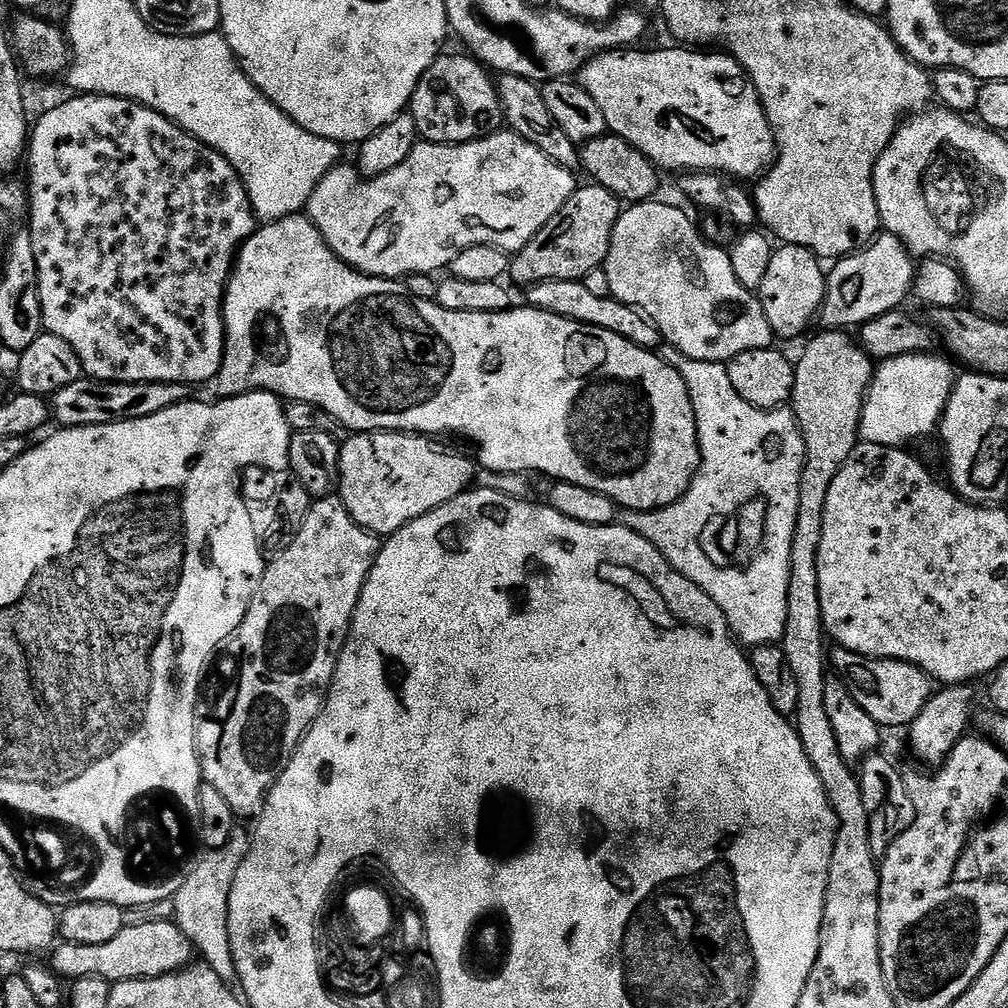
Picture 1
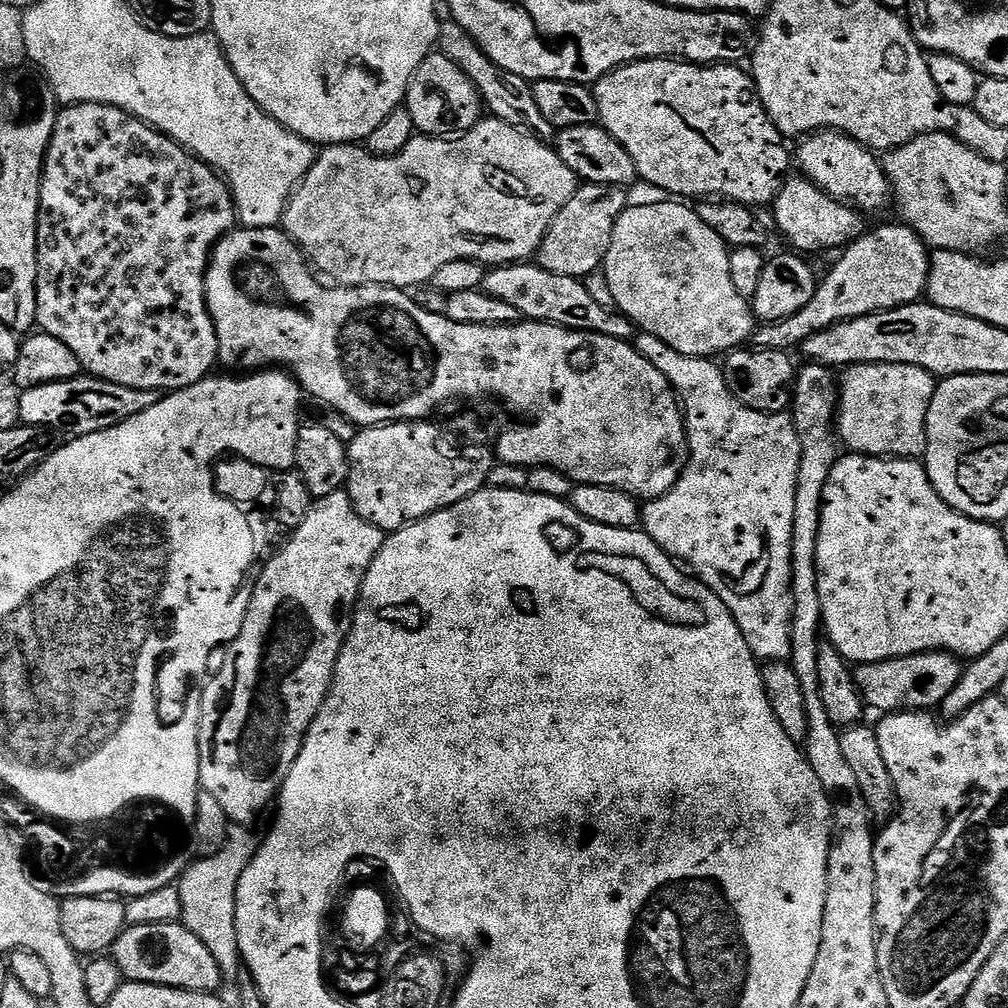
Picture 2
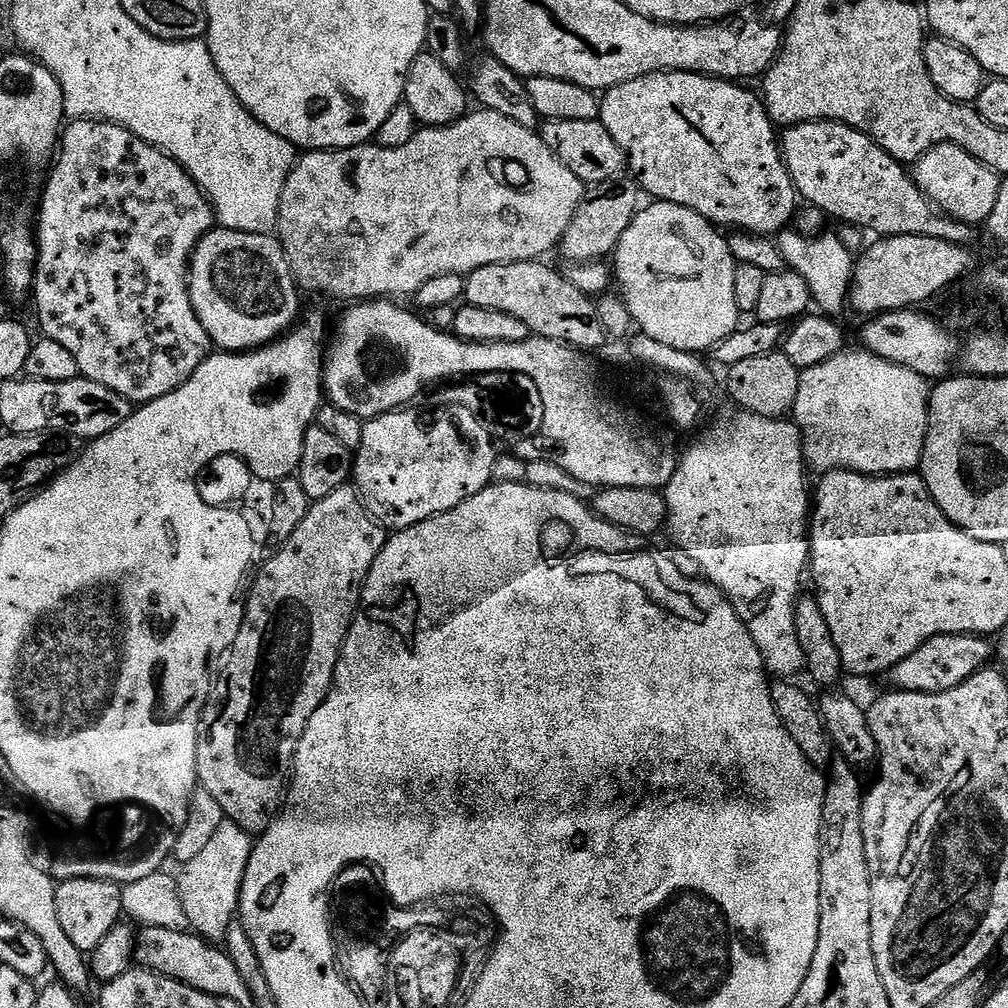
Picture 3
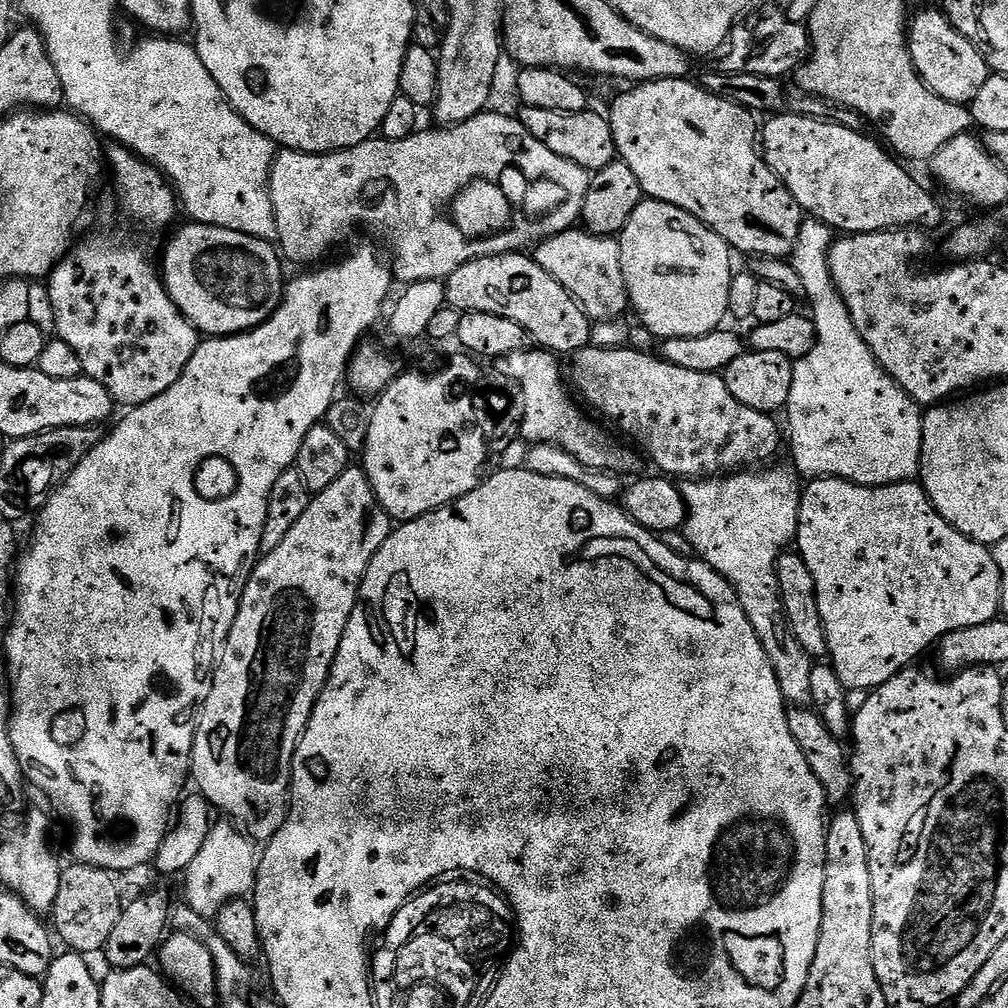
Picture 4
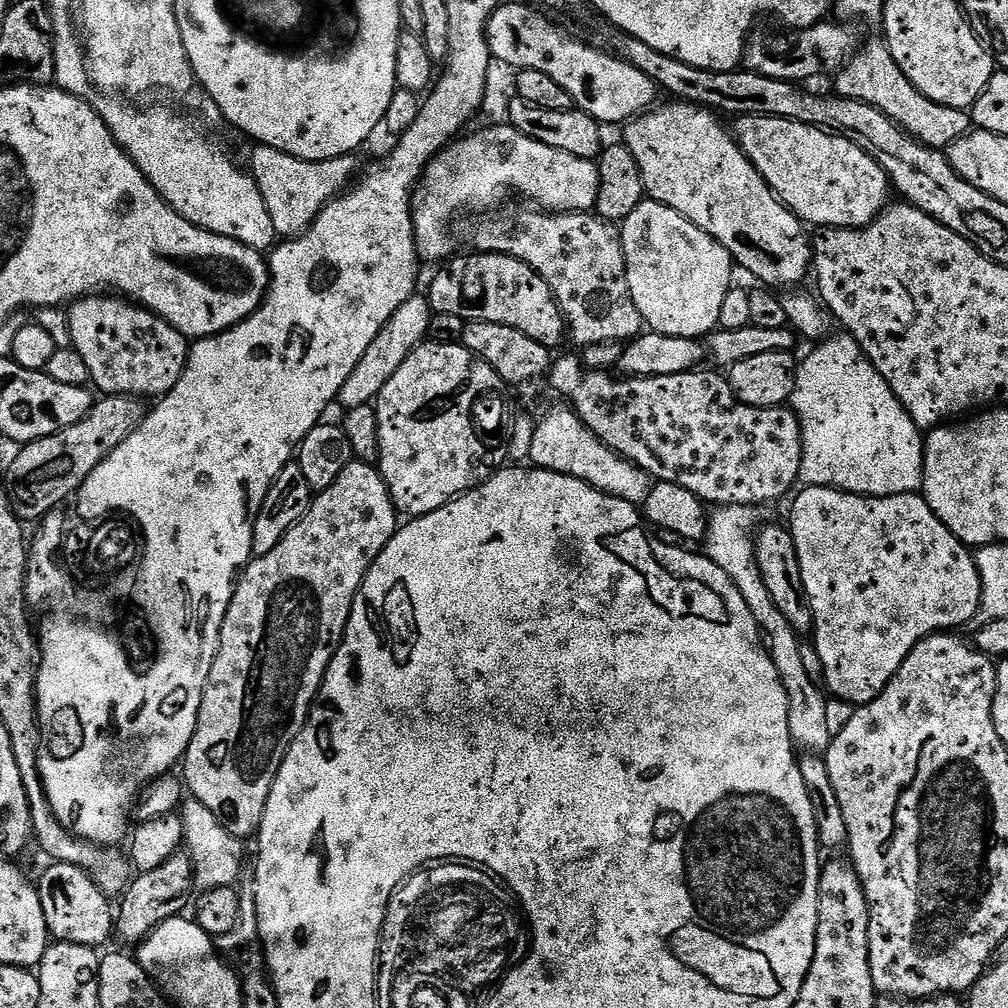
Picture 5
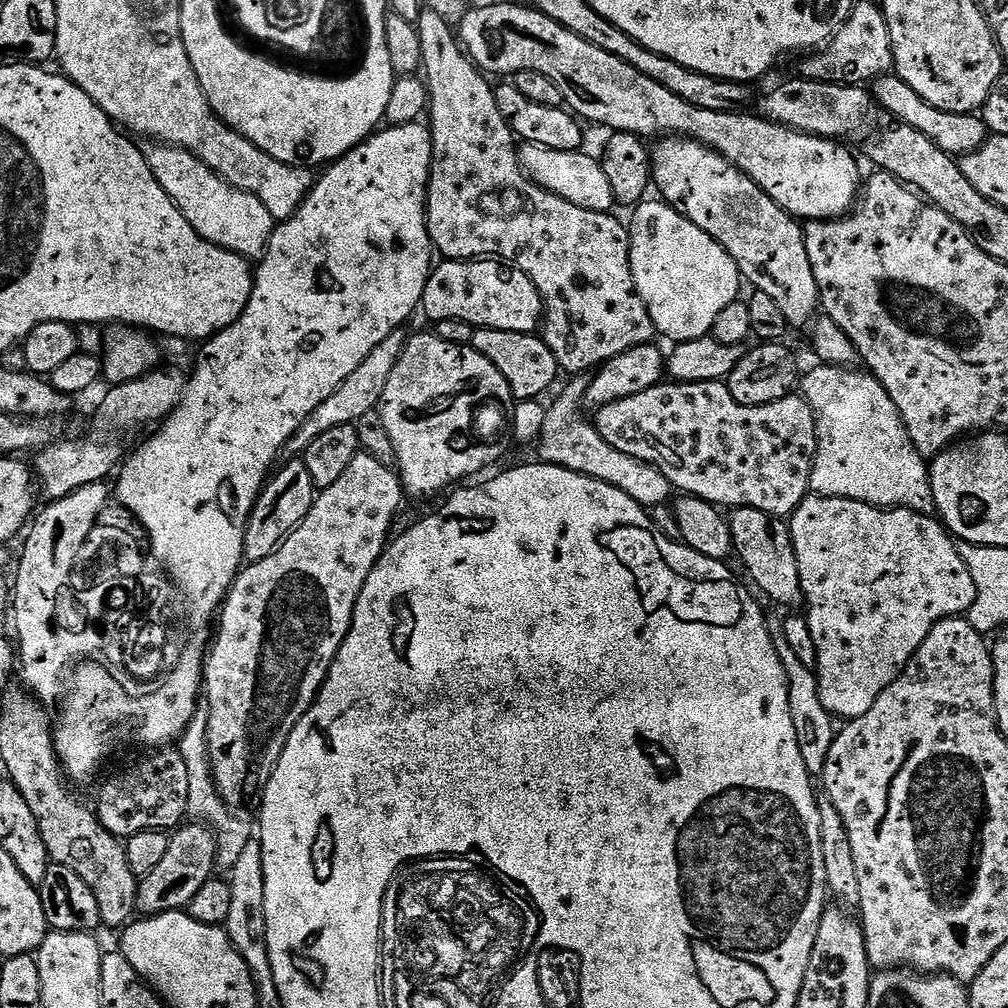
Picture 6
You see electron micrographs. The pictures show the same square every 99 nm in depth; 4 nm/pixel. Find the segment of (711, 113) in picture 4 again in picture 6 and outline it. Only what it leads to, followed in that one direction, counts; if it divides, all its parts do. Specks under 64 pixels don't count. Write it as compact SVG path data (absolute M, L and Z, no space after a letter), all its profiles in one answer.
M664 138L659 141L660 144L651 149L651 183L654 188L660 192L659 199L671 206L676 212L682 213L687 220L694 222L694 226L698 226L698 230L706 230L706 234L710 234L710 238L714 238L714 242L718 242L730 254L730 258L734 258L734 262L738 266L741 277L745 281L748 280L753 285L751 286L755 291L762 294L770 294L770 298L774 298L774 303L782 309L782 314L786 318L786 322L793 329L804 328L813 323L818 315L820 308L820 291L818 290L818 282L814 278L814 270L810 266L810 254L806 254L806 242L804 241L804 230L801 221L797 220L795 216L790 215L786 210L782 210L782 206L778 206L778 202L774 202L774 198L770 198L770 194L763 192L757 184L746 174L742 174L742 170L738 170L731 164L721 152L716 152L713 148L707 148L705 144L698 143L697 140L690 140L687 138Z

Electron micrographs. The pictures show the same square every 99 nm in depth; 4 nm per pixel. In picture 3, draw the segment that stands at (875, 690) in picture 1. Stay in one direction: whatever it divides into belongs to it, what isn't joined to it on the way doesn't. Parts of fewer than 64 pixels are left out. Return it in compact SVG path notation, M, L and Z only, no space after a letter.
M935 636L930 638L910 658L894 665L886 673L886 680L897 692L945 692L965 684L976 672L989 667L994 656L994 644L986 636Z

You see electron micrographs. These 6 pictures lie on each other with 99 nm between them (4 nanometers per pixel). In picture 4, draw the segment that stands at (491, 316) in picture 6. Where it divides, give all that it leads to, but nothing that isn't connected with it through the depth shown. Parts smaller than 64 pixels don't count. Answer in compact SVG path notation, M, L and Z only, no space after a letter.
M506 252L503 256L479 256L477 260L466 262L466 266L458 266L454 274L446 277L444 298L449 308L457 308L460 313L477 312L478 314L498 314L498 318L510 318L510 322L518 322L522 330L526 330L533 341L536 340L541 349L553 354L567 352L573 354L590 345L593 321L580 308L580 303L565 290L562 282L558 282L542 266L536 264L531 255L520 252Z

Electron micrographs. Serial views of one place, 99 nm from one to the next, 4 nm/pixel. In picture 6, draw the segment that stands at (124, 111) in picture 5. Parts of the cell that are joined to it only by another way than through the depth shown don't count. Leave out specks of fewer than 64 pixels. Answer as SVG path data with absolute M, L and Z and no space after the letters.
M159 142L149 145L143 149L143 154L154 178L158 178L162 190L170 194L174 206L182 210L186 222L198 230L201 238L245 258L259 257L263 253L272 236L274 221L270 210L266 210L254 194L243 192L237 185L227 184L214 170L210 170L210 166L184 148Z

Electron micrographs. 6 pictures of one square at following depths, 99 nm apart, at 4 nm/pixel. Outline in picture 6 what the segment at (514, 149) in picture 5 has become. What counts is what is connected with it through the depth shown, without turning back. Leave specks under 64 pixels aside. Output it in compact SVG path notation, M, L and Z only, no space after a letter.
M524 144L519 149L520 162L524 171L532 177L532 181L541 184L546 190L558 194L558 198L566 198L566 202L574 202L574 206L582 206L588 212L613 211L617 203L614 190L610 190L610 182L606 179L606 170L599 159L587 156L587 151L567 152L566 150L550 150L541 144Z

